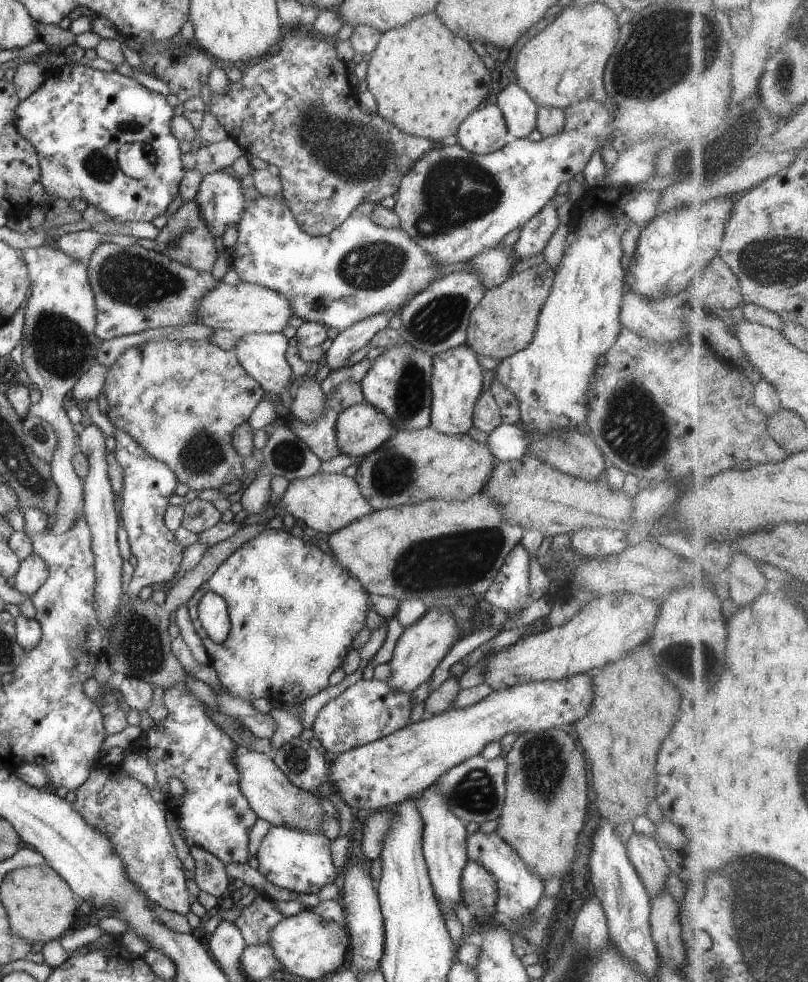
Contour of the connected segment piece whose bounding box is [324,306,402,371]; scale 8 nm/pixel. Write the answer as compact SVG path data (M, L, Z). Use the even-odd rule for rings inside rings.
M402 306L398 307L395 311L378 312L377 315L373 315L372 317L360 320L358 323L348 326L345 328L345 330L339 331L335 338L327 342L328 348L324 352L325 362L330 370L336 371L341 367L347 367L347 358L349 358L349 356L351 356L355 350L359 350L359 348L362 346L367 345L368 341L371 340L373 334L382 328L385 328L391 316L393 316L397 311L400 312L401 308Z

